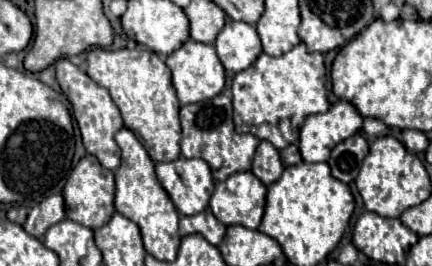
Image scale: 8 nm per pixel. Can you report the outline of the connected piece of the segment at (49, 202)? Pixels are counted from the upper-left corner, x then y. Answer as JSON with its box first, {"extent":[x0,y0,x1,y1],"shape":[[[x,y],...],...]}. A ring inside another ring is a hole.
{"extent":[24,195,66,239],"shape":[[[52,195],[52,197],[46,197],[42,203],[38,203],[28,213],[24,229],[26,229],[26,233],[34,235],[36,239],[42,239],[46,229],[52,227],[54,223],[62,221],[64,217],[66,217],[66,213],[64,213],[64,199],[62,199],[62,195]]]}

